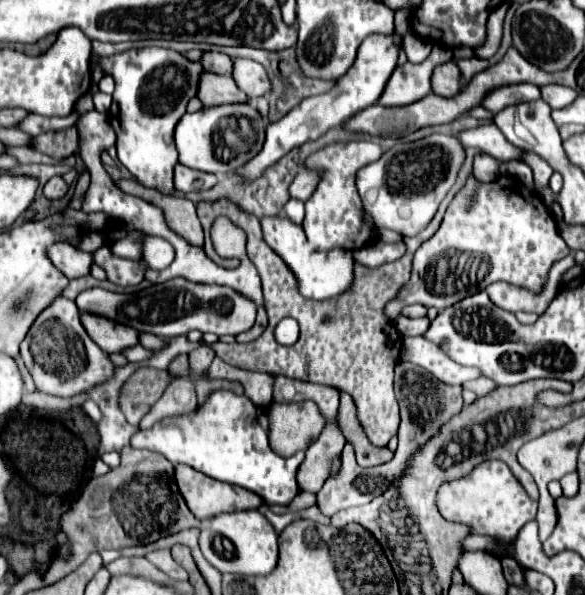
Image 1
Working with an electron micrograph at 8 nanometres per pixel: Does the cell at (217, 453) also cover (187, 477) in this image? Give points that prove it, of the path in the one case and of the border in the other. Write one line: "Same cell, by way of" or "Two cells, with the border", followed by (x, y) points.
Two cells, with the border (174, 465), (186, 464), (211, 478), (246, 488), (260, 496), (263, 503)

